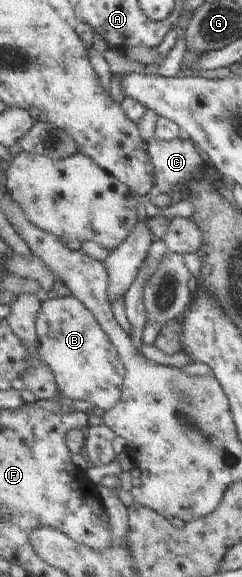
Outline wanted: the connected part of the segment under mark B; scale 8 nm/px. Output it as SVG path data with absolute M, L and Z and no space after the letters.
M77 297L47 299L41 304L36 322L38 353L54 373L60 393L72 401L87 401L105 412L114 409L122 399L127 371L104 327Z

